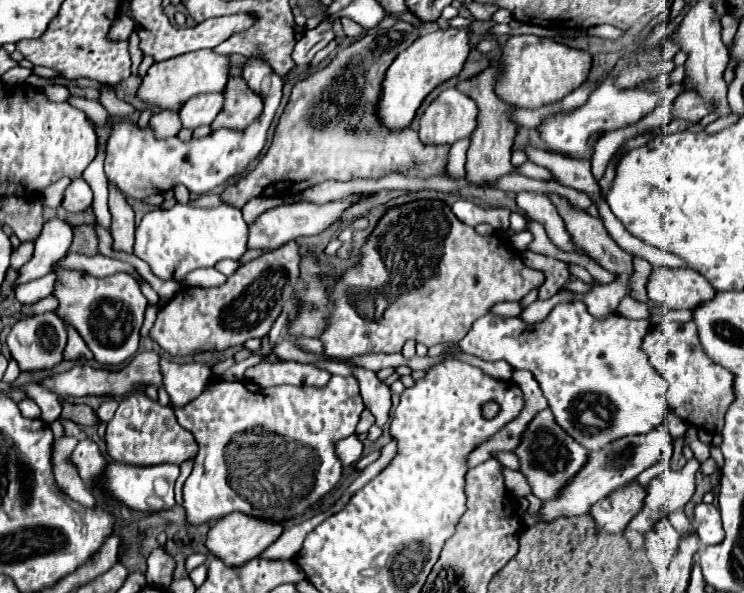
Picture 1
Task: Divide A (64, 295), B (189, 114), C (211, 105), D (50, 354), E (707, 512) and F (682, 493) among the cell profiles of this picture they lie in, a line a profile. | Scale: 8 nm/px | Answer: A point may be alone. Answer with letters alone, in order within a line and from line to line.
A
B C
D
E
F

